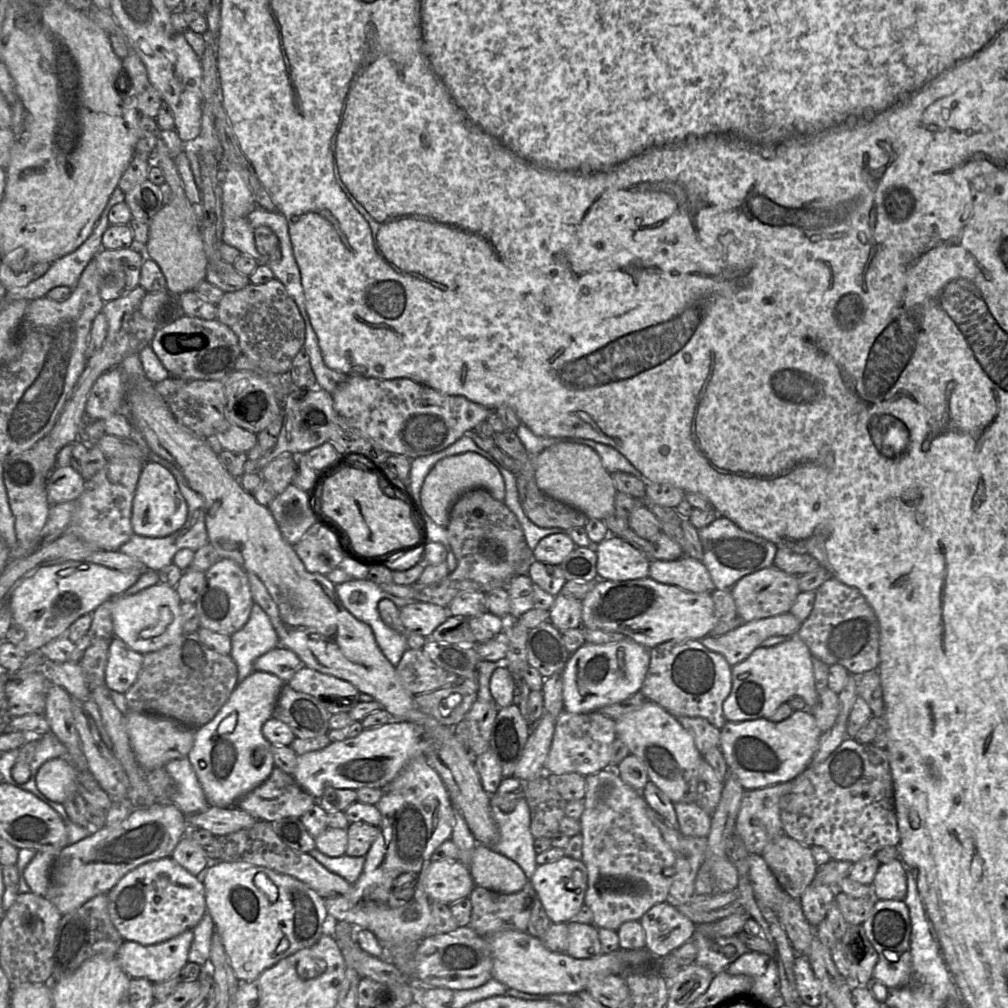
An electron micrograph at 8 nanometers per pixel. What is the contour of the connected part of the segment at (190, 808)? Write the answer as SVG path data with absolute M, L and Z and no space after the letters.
M188 756L174 759L165 766L174 781L174 794L171 802L184 815L191 815L207 810L210 806Z

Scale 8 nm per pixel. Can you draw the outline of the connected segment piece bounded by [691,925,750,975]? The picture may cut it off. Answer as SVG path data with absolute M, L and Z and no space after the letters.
M697 925L696 932L691 940L698 949L698 954L694 963L709 969L714 975L726 971L727 967L736 961L740 956L749 952L750 950L741 941L738 935L722 938L708 938L702 933L698 933Z

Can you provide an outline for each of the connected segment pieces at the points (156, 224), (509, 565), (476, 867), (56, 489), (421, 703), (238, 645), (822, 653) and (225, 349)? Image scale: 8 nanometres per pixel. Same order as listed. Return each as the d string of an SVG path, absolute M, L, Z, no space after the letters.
M155 148L150 163L161 168L165 182L170 186L172 193L170 201L155 214L148 224L149 235L144 254L160 267L166 279L166 290L178 297L182 293L194 291L202 281L206 280L208 260L195 210L187 200L183 181L174 160Z
M473 489L462 494L452 506L449 522L446 526L447 538L457 560L453 572L442 580L432 584L414 583L414 600L447 607L459 593L477 591L487 593L496 588L506 588L511 579L518 575L522 561L534 561L533 552L525 541L524 533L515 514L485 489Z
M476 844L469 870L477 887L502 894L516 893L529 881L514 861L483 844Z
M71 465L56 467L47 480L47 497L50 505L77 500L86 480Z
M458 677L450 685L414 696L414 705L445 726L463 720L478 698L479 682L475 677Z
M253 603L246 624L231 636L230 656L238 670L238 683L254 670L254 661L280 646L279 638L269 616Z
M835 578L826 580L816 590L814 606L808 618L802 622L797 635L808 646L813 658L828 666L839 664L854 676L877 669L879 665L879 624L877 617L864 596L856 588L847 586Z
M185 315L173 322L160 323L149 345L171 376L184 381L223 382L235 370L235 361L242 354L238 338L228 326L217 319L204 320Z

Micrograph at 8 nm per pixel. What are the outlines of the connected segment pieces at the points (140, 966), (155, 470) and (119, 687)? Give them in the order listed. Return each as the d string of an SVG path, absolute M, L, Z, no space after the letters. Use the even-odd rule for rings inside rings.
M194 929L153 945L124 941L116 958L130 978L147 979L151 983L167 981L177 975L188 963L188 954L194 939Z
M146 461L132 500L131 525L134 534L151 538L166 537L179 530L187 517L187 504L174 476L162 465Z
M113 637L110 640L105 667L106 686L110 690L125 694L137 680L142 661L141 653Z

